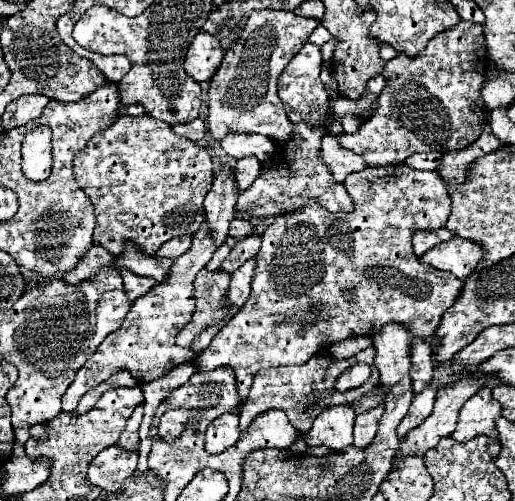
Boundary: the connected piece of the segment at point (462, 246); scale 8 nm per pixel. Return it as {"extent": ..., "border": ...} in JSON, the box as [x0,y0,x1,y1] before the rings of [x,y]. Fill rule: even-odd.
{"extent":[420,237,484,279],"border":[[[452,237],[450,241],[432,247],[424,257],[420,257],[420,263],[426,263],[440,271],[450,271],[458,279],[466,279],[466,275],[476,269],[482,255],[484,249],[478,243]]]}

